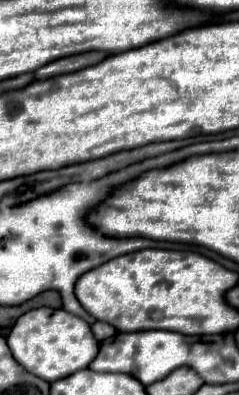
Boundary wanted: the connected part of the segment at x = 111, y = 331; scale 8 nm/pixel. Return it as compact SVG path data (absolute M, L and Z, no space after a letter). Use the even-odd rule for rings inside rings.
M96 322L96 324L92 326L92 332L94 332L96 338L102 342L102 340L114 336L114 334L116 334L116 328L114 328L112 324L106 324L106 322Z

